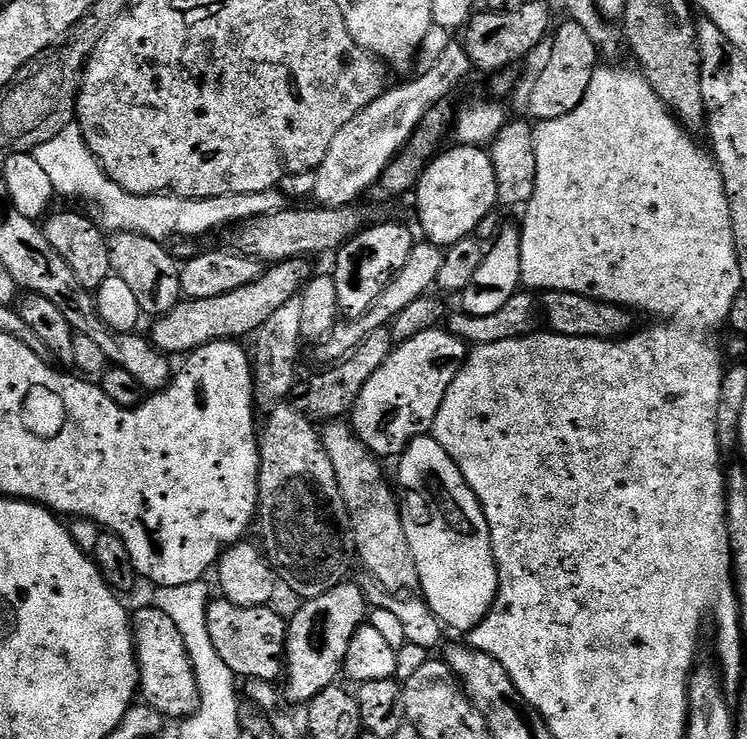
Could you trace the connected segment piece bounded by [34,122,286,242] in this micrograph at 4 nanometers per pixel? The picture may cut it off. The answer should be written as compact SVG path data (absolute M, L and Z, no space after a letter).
M76 122L68 124L66 130L54 134L50 142L42 142L42 146L34 149L34 155L53 182L55 195L60 198L69 196L72 200L85 200L93 208L91 211L96 223L112 234L137 232L161 242L168 242L171 236L197 238L196 236L204 236L207 232L216 232L227 224L235 226L258 216L278 214L286 207L286 197L279 187L250 194L222 194L218 198L130 194L104 173L98 158L92 153L90 146L86 146L86 138Z

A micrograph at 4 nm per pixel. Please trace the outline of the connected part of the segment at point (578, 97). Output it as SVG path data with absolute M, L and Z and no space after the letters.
M565 19L563 23L554 32L555 42L551 62L547 65L547 69L543 71L543 75L539 77L539 81L537 81L535 89L531 93L528 114L530 118L534 117L534 120L538 122L565 117L566 114L570 114L572 110L576 109L578 103L582 102L582 98L586 96L586 89L590 86L590 81L596 73L596 69L600 66L600 55L597 47L594 46L590 34L584 27L569 19Z

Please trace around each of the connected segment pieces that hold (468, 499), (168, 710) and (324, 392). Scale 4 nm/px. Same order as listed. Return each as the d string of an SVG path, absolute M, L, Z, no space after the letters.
M425 434L410 441L408 449L400 453L398 463L400 469L397 470L396 476L400 479L401 486L412 492L412 496L406 497L405 500L403 497L400 517L406 530L406 542L410 542L414 562L418 566L422 599L442 625L457 628L461 634L467 634L483 622L500 589L498 566L492 553L490 526L486 522L484 507L478 502L474 490L470 490L454 458L450 458L450 454L442 450L435 436Z
M155 606L138 609L131 622L132 638L136 641L136 665L140 671L139 695L149 708L169 721L181 722L192 716L199 710L198 682L181 631L169 615Z
M391 327L374 330L349 356L344 357L342 362L325 367L325 372L310 377L308 384L297 382L290 395L292 407L304 413L313 422L336 422L347 417L358 402L358 394L362 394L362 386L366 386L366 382L370 382L370 378L378 374L386 358L390 358L393 347Z

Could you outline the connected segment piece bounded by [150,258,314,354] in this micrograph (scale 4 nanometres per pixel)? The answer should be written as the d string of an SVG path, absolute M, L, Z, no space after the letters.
M304 258L281 260L273 263L272 268L265 271L254 282L246 286L238 286L238 290L230 290L230 294L218 294L218 298L181 299L165 316L155 317L156 324L150 331L150 339L155 348L165 354L181 352L187 354L219 340L243 341L243 336L251 337L268 318L286 302L299 297L305 284L313 275L309 261Z

